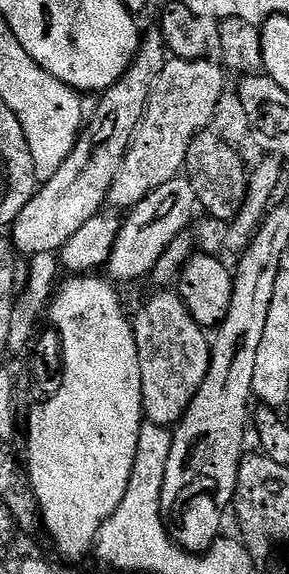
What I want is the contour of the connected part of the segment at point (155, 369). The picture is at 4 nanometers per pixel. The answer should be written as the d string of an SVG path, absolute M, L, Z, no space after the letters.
M154 291L150 298L142 305L138 314L133 314L132 324L134 338L140 355L140 387L142 388L142 412L145 420L151 425L163 427L177 426L178 422L188 411L192 399L200 391L204 379L208 375L212 341L207 330L192 319L188 307L182 302L177 292Z

